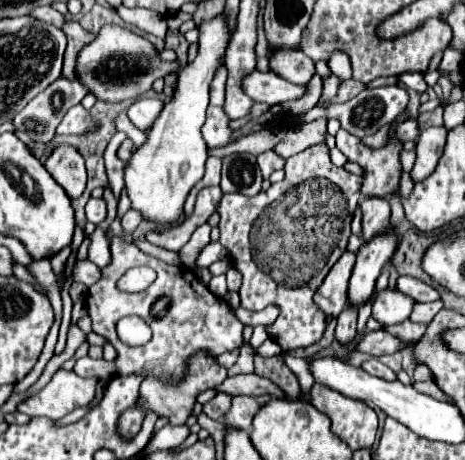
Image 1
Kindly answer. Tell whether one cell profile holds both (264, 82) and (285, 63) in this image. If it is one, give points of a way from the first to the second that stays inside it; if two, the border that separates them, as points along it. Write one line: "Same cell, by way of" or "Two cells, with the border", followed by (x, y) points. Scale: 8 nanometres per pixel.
Two cells, with the border (272, 71), (275, 72), (277, 75), (280, 75), (283, 79), (289, 80), (291, 83), (307, 84)

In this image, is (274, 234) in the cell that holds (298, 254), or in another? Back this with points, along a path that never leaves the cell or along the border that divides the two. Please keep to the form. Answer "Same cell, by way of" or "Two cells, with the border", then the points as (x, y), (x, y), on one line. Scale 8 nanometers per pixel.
Same cell, by way of (286, 239)

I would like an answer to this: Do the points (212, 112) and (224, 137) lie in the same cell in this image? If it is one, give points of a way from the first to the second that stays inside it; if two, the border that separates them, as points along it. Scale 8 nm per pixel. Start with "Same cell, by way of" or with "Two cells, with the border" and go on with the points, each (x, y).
Same cell, by way of (221, 123)

